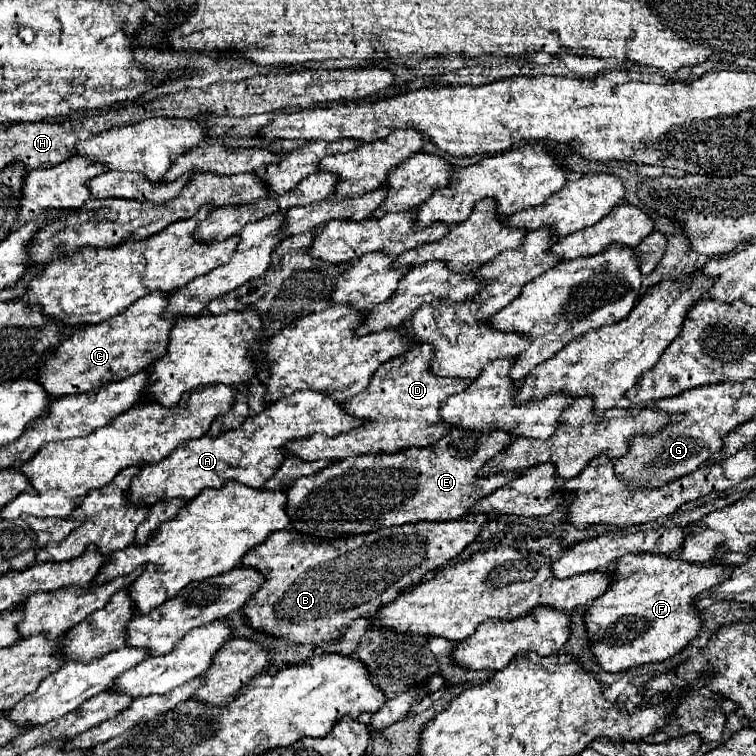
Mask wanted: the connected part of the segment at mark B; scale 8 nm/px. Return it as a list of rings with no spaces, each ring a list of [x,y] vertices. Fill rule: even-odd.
[[[465,515],[443,523],[425,521],[377,529],[369,535],[351,535],[331,539],[329,543],[297,539],[293,529],[275,531],[241,561],[243,567],[255,567],[267,579],[245,603],[245,617],[251,627],[259,625],[255,629],[293,643],[331,643],[349,629],[351,621],[375,617],[383,605],[407,593],[413,587],[413,577],[423,581],[427,573],[437,571],[459,555],[487,521],[489,515]]]

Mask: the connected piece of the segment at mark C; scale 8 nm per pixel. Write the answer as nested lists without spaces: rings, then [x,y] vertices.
[[[163,291],[149,293],[133,303],[127,311],[105,323],[79,327],[41,367],[37,379],[43,383],[45,391],[55,399],[91,391],[99,385],[99,381],[109,383],[125,379],[161,359],[167,353],[169,333],[175,323],[175,319],[161,319],[161,311],[165,311],[165,301],[169,301],[169,295],[171,293]]]

